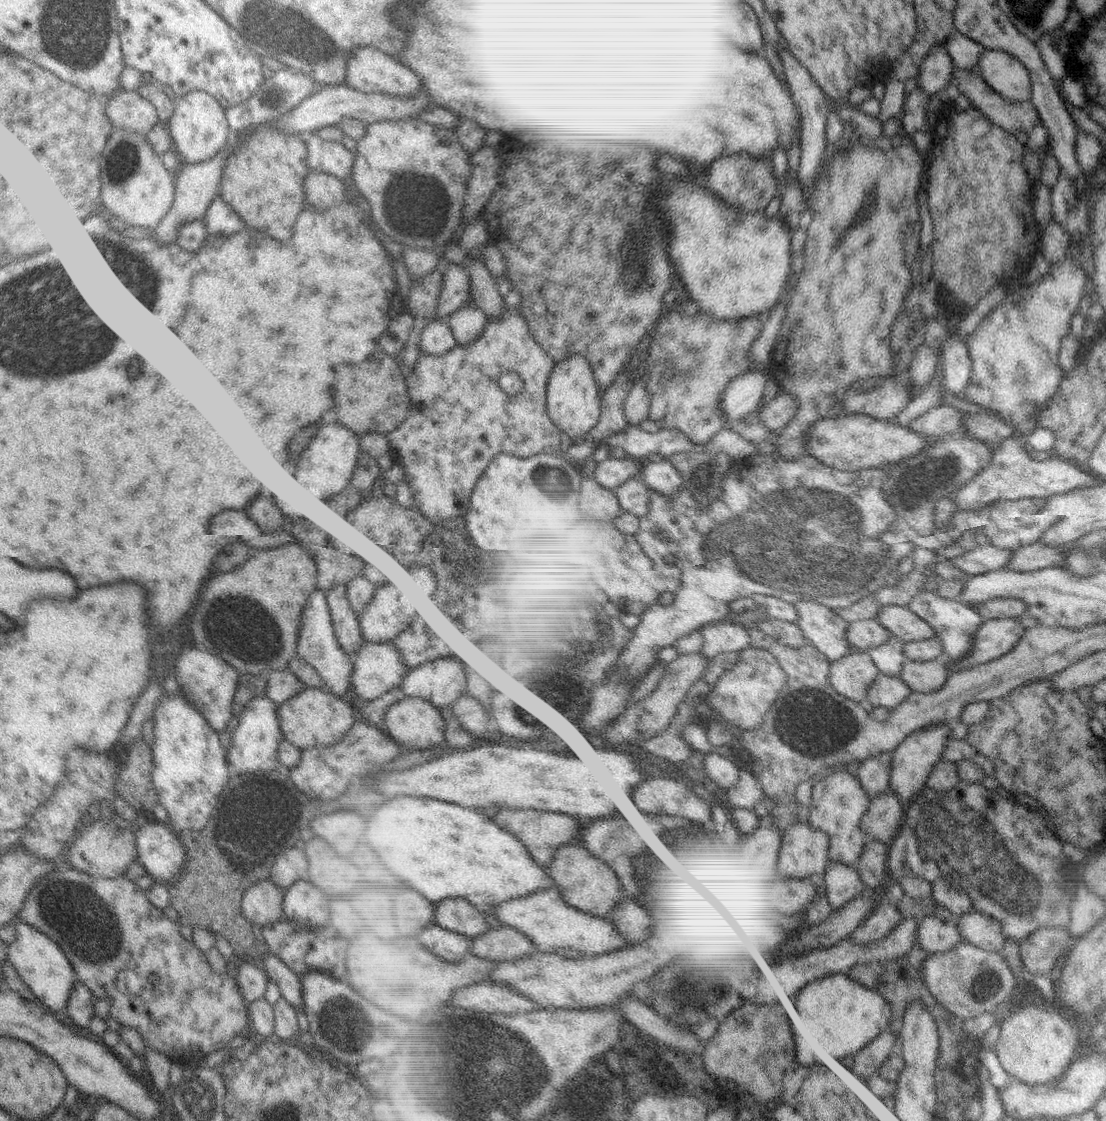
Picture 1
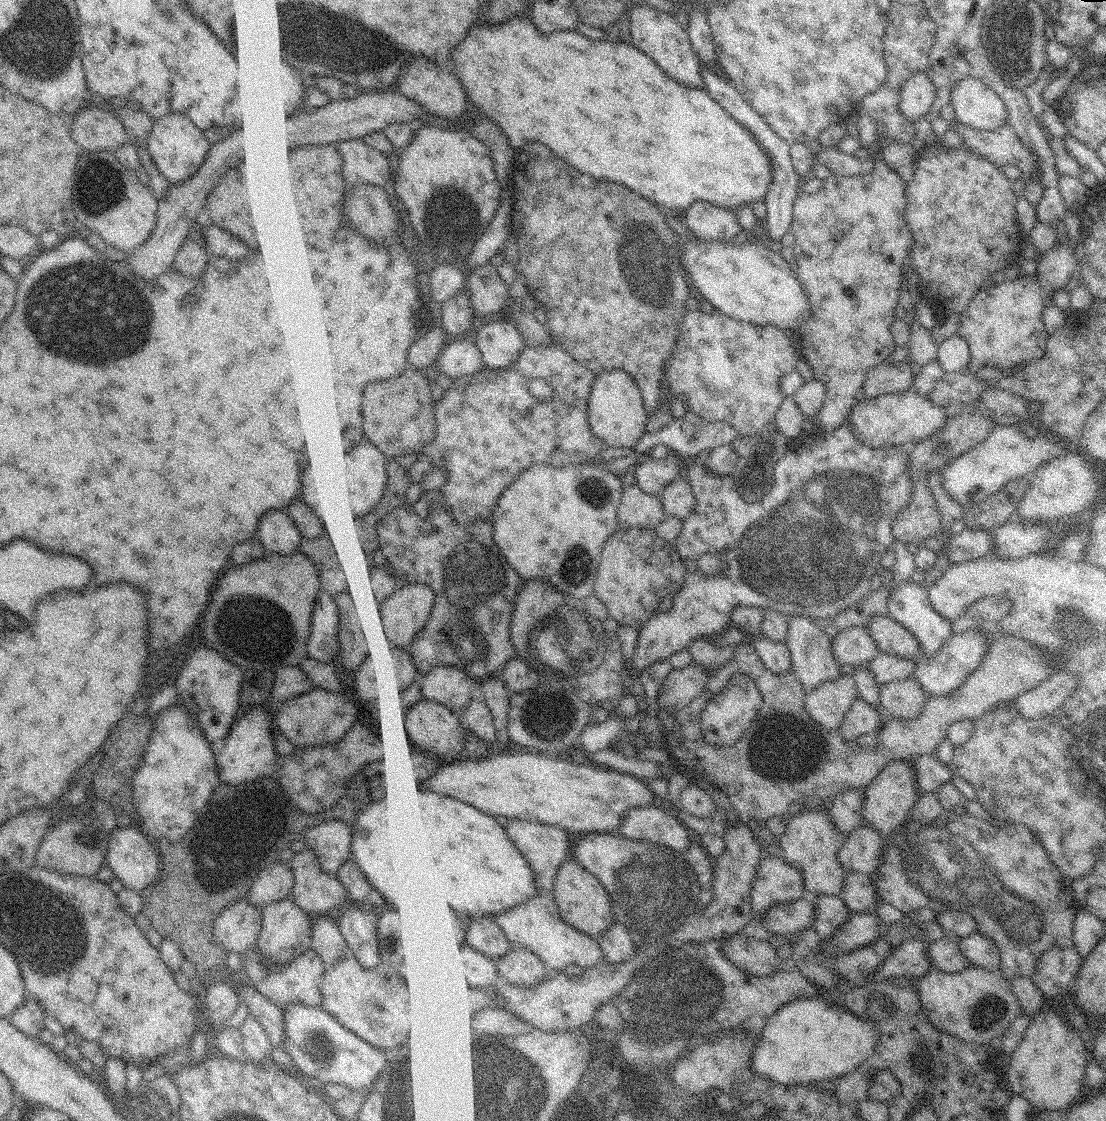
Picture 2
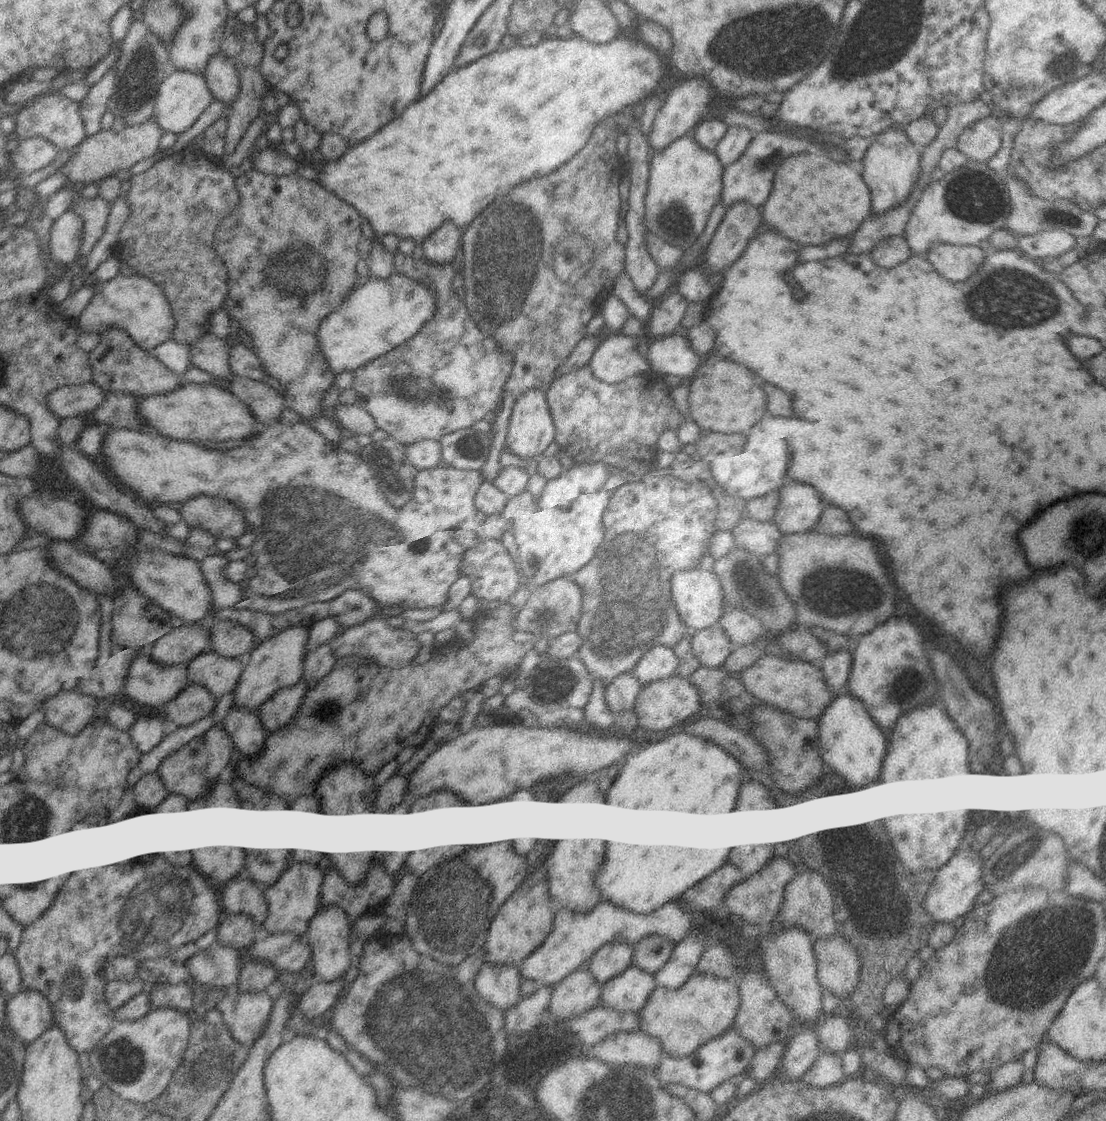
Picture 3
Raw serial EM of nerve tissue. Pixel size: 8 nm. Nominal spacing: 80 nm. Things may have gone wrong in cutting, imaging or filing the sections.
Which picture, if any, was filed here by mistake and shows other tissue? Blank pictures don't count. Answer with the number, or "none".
none

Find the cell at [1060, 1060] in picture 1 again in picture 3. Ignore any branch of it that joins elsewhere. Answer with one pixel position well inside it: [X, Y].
[48, 1095]

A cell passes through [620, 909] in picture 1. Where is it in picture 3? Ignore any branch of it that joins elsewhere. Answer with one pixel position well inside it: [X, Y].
[499, 984]

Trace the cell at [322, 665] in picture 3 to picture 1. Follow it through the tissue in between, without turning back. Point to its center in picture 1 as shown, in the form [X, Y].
[788, 634]

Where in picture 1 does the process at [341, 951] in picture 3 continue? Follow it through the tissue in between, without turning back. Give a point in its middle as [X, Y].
[802, 852]

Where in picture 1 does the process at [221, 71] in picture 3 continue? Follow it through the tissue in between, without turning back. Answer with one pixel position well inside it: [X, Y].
[937, 72]

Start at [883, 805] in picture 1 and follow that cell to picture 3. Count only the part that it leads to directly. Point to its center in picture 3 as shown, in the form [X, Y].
[240, 895]

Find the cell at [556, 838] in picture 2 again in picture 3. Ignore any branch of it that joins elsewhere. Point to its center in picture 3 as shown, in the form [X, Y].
[580, 850]

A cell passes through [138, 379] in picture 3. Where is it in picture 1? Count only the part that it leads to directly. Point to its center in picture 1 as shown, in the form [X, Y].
[942, 421]

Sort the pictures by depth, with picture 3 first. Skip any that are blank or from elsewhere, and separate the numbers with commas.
3, 2, 1

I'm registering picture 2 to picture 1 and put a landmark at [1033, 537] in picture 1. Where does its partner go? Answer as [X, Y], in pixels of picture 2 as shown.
[1005, 522]

